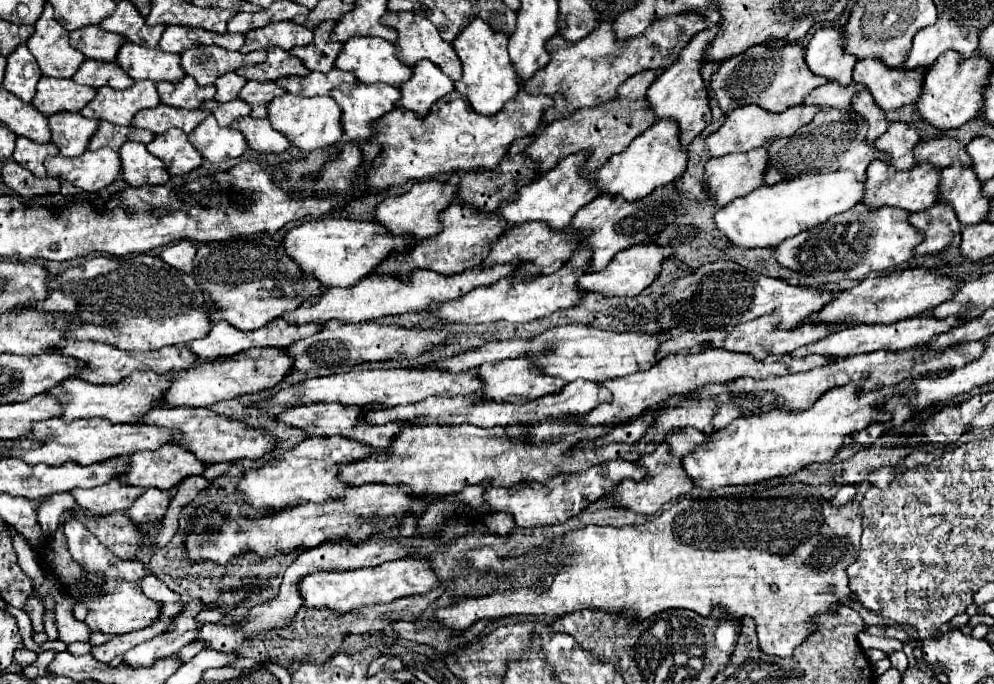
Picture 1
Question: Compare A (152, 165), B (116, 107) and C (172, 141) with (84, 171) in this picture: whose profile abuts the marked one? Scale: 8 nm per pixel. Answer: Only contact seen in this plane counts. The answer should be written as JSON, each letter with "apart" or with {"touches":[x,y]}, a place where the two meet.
{"A":{"touches":[120,162]},"B":"apart","C":"apart"}

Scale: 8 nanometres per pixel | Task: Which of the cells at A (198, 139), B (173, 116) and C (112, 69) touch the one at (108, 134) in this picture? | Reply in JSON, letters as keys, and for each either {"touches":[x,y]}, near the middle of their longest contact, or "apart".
{"A":"apart","B":{"touches":[143,128]},"C":"apart"}

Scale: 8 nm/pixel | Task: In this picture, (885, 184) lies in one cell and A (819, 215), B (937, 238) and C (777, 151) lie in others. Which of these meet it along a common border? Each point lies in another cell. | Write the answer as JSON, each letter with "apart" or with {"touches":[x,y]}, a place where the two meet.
{"A":{"touches":[862,193]},"B":{"touches":[923,209]},"C":{"touches":[870,163]}}

